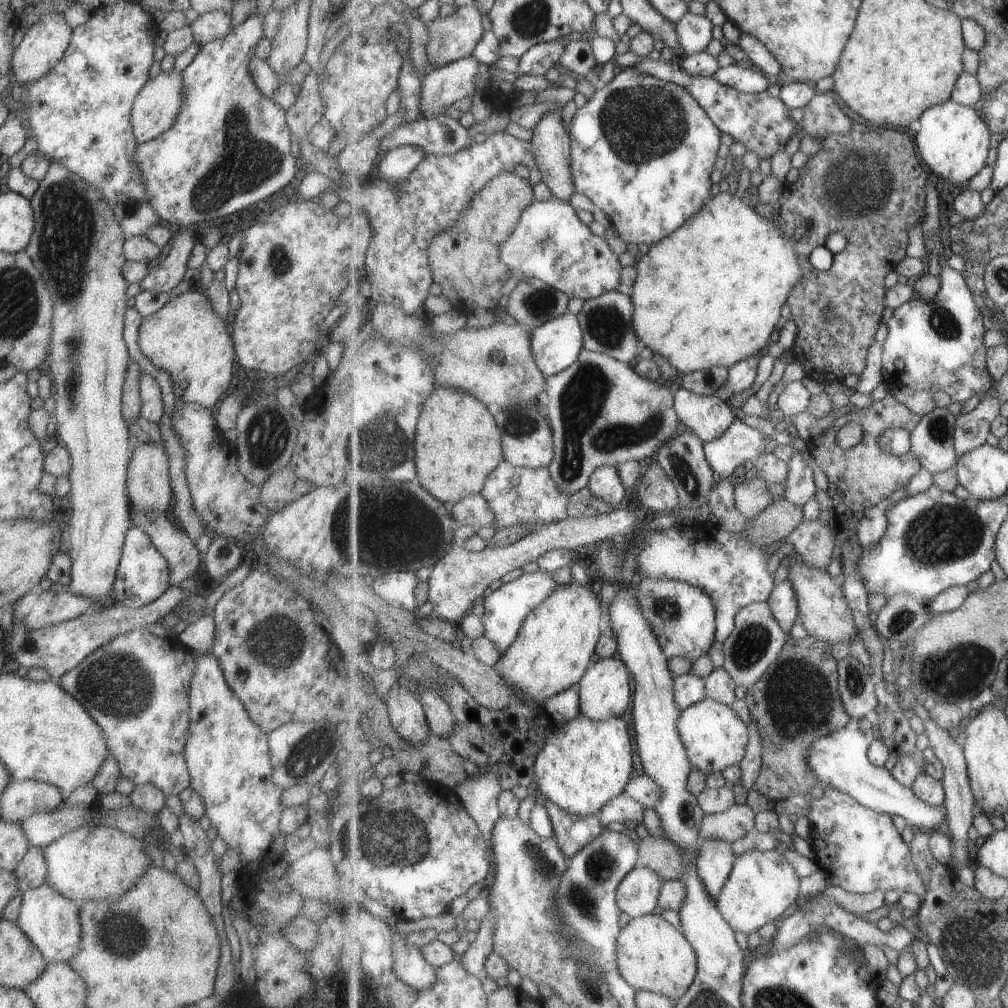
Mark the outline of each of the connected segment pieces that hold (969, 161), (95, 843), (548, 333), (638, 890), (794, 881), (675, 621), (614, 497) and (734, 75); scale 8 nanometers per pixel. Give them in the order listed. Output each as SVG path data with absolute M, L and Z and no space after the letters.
M953 98L928 109L921 120L916 142L923 160L941 177L965 185L977 177L988 164L993 130L980 106L957 103Z
M108 825L80 826L42 848L48 865L46 883L77 903L121 897L153 864L142 838Z
M570 312L549 320L545 325L533 329L532 332L533 353L548 378L570 368L581 357L585 349L585 330L579 315Z
M649 866L636 867L620 885L619 902L631 917L643 917L658 908L665 878Z
M778 849L771 851L749 850L737 858L734 870L717 898L717 908L738 931L752 934L768 922L774 923L801 895L802 877Z
M646 577L639 586L641 605L653 624L666 656L672 660L686 657L700 660L717 640L717 603L707 590L691 582L678 579L655 579Z
M604 465L593 474L589 487L608 504L624 504L629 496L617 466Z
M735 62L730 67L722 67L715 74L715 77L722 84L736 87L738 90L747 93L764 92L765 90L769 90L772 84L769 75L752 63Z

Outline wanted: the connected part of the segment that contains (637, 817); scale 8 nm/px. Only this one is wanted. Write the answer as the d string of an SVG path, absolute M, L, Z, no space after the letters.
M626 791L613 798L601 810L601 821L605 826L610 823L638 822L644 824L647 808L639 800L632 798Z

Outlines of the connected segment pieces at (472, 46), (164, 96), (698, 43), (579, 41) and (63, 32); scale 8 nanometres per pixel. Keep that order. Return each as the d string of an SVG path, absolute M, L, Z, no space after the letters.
M468 5L458 8L458 10L448 16L448 18L440 17L431 25L426 25L429 31L429 44L427 46L430 63L434 61L440 66L444 66L466 57L472 57L475 54L476 47L480 44L482 37L486 34L482 25L482 12L477 6Z
M174 70L161 72L142 87L135 98L131 112L133 135L136 142L141 145L166 132L176 122L183 101L183 80L181 73Z
M689 12L678 23L678 32L688 55L708 50L714 40L715 22L707 15Z
M574 37L566 47L560 64L568 70L569 74L573 74L577 78L584 78L590 70L599 64L596 62L596 56L594 56L591 38Z
M40 14L39 21L27 29L23 40L13 52L11 68L17 82L25 85L48 74L62 60L72 35L73 28L66 24L63 14Z

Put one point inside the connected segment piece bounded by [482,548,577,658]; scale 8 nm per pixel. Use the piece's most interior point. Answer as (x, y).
(506, 610)

